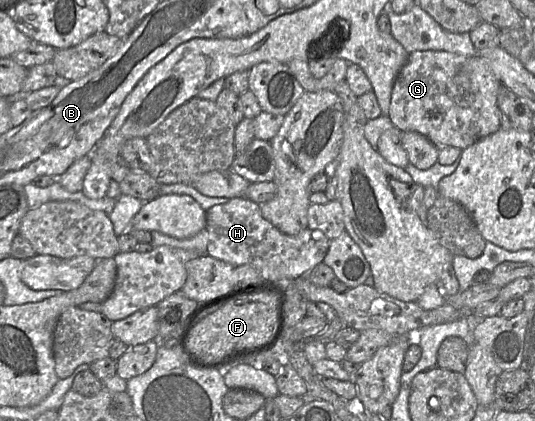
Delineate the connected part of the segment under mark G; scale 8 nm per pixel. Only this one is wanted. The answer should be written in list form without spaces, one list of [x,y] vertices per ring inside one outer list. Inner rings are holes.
[[[415,51],[395,79],[388,117],[400,131],[414,131],[427,137],[436,146],[453,146],[461,150],[501,128],[497,94],[501,82],[488,63],[478,54],[462,56],[446,51]]]

